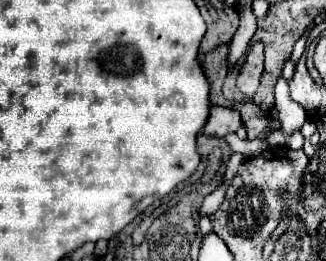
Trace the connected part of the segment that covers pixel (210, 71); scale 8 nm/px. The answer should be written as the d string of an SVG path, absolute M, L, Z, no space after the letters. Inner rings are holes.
M228 43L212 49L210 53L204 55L204 71L208 81L212 83L212 103L214 105L224 105L224 107L236 107L232 101L222 97L222 81L226 77L228 69Z

